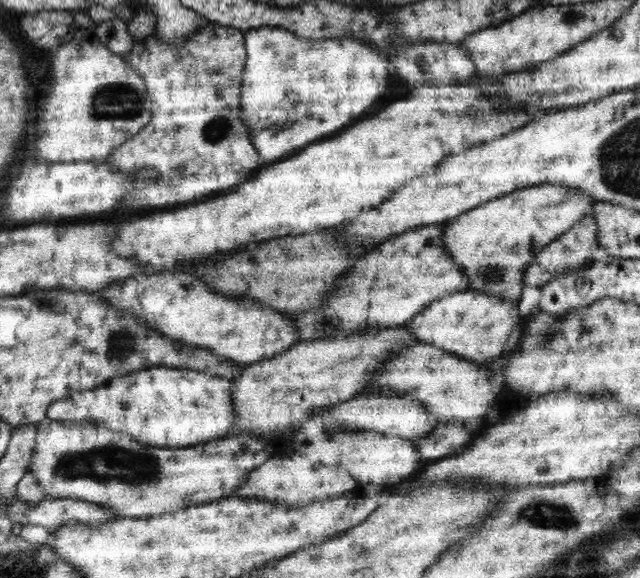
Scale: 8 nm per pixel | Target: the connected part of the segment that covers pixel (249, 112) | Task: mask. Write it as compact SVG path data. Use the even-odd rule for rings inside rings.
M258 27L244 33L246 43L246 64L240 86L240 107L242 119L258 149L261 162L266 164L290 157L294 150L300 150L316 140L322 140L344 126L364 116L372 104L386 92L391 64L382 49L352 35L337 39L295 38L281 27Z

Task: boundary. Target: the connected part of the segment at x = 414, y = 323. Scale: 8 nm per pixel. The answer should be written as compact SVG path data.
M476 290L456 292L442 296L440 300L434 300L430 306L424 308L418 316L414 316L407 323L408 329L424 344L434 344L466 360L492 362L506 352L508 344L514 344L512 330L516 330L516 326L522 324L518 303L519 300L498 298L486 292L476 292Z

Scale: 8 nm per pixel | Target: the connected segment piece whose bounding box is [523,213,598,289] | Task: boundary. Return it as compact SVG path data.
M593 213L586 214L577 226L574 226L568 233L562 234L558 239L550 242L550 244L547 244L542 252L532 262L529 262L524 271L524 286L542 289L549 284L550 280L554 280L558 274L582 268L586 262L592 259L592 248L594 248L594 242L598 238L597 233L598 226Z

